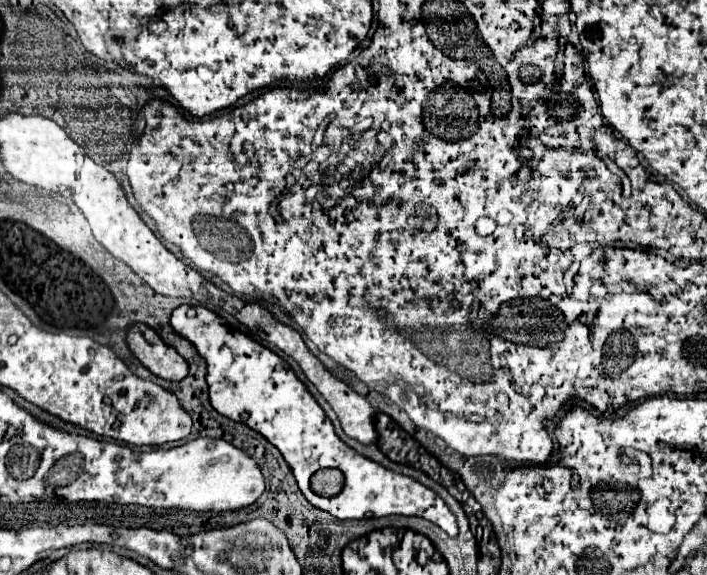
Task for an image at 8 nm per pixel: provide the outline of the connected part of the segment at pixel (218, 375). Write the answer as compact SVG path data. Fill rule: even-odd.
M180 305L172 311L170 325L204 357L208 365L206 383L214 409L232 421L246 423L250 429L258 431L274 447L278 447L290 465L300 491L316 509L326 511L336 519L416 515L438 525L450 537L458 535L454 513L432 489L424 487L412 477L384 469L340 441L322 407L310 395L306 385L294 375L290 365L276 353L242 331L232 329L222 317L206 307ZM244 413L248 413L248 419L244 419ZM324 467L336 467L344 473L344 489L334 497L318 497L310 489L312 473Z

